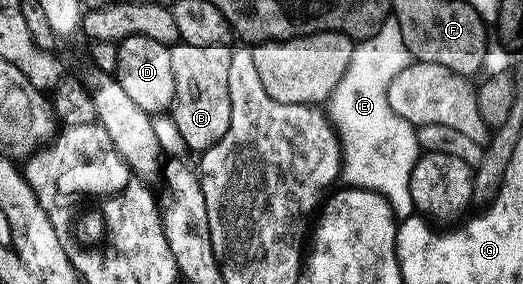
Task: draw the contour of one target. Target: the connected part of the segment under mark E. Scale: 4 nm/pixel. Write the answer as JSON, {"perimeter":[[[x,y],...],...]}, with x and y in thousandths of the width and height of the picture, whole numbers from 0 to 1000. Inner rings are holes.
{"perimeter":[[[746,60],[717,127],[688,137],[677,158],[671,225],[663,225],[663,254],[635,335],[637,412],[660,468],[667,662],[728,683],[742,704],[759,775],[788,768],[793,754],[782,637],[786,592],[793,592],[801,553],[801,518],[793,447],[753,394],[742,324],[748,282],[763,268],[784,215],[778,155],[771,155],[771,113],[763,113],[763,85]]]}

